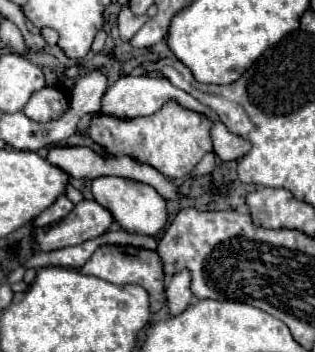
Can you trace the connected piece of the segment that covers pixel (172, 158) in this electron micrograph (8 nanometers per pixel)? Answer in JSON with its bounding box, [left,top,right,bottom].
[89,102,213,180]

